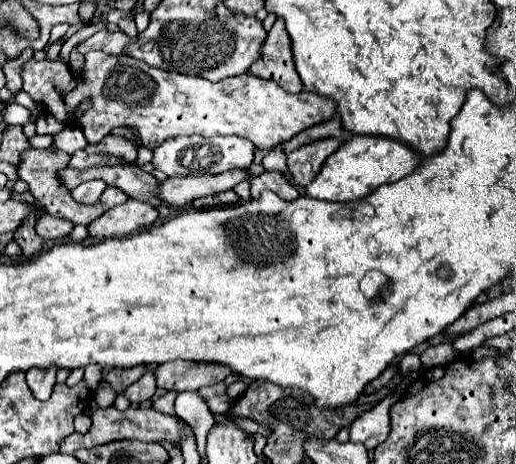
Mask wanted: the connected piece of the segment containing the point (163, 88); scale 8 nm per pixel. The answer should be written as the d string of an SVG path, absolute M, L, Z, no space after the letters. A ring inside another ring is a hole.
M89 52L85 54L85 72L83 78L75 78L65 62L57 60L29 60L21 72L23 76L23 90L35 100L41 102L47 112L51 112L57 120L65 122L67 118L73 120L85 134L85 138L95 144L103 136L107 136L117 126L135 126L141 136L141 144L147 148L157 148L167 138L177 136L241 136L255 144L259 150L273 150L277 144L287 142L295 134L317 126L321 122L331 120L337 114L337 104L331 98L321 98L319 94L309 94L303 90L301 94L289 94L277 86L273 80L263 80L253 74L243 76L231 76L221 82L209 82L205 78L193 78L185 74L173 74L165 70L157 70L151 66L145 66L145 62L131 58L131 56L115 56L105 52ZM91 96L93 108L85 112L83 116L75 112L77 104Z

